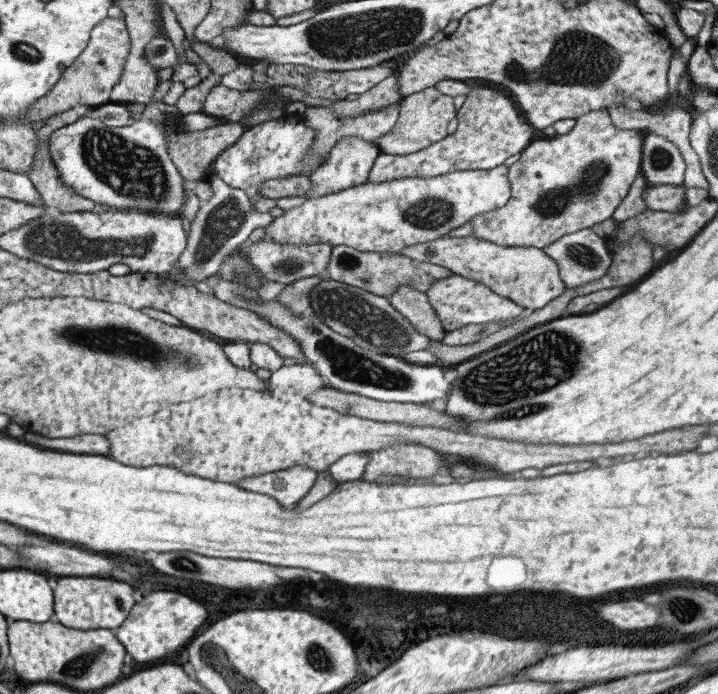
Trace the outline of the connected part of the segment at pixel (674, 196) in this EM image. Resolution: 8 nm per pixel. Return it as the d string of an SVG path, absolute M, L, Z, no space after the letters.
M654 185L647 186L641 193L642 201L647 209L654 211L677 212L685 204L685 187L682 185Z

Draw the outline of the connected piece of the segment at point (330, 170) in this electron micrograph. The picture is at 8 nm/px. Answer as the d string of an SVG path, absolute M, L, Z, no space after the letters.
M340 138L330 148L324 161L309 174L310 181L312 182L312 189L306 192L306 194L303 194L303 197L320 197L365 182L371 165L378 153L379 150L375 144L364 141L362 138Z

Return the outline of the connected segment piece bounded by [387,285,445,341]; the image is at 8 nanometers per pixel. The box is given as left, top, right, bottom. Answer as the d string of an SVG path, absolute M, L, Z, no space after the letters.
M401 285L387 299L388 304L405 317L417 334L428 336L433 341L440 341L444 337L439 318L435 317L435 312L423 292Z

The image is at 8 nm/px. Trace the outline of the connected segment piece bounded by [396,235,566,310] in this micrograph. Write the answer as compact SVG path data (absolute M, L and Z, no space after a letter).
M441 237L401 248L399 255L419 262L428 262L442 266L467 280L480 282L498 296L512 300L523 309L538 310L546 306L550 300L557 298L566 289L557 263L543 249L532 246L499 246L480 238Z

